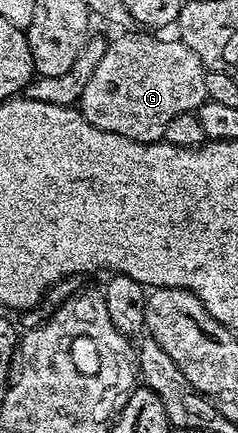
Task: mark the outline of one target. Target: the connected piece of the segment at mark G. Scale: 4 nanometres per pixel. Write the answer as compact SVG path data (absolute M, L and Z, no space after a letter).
M129 32L108 41L103 59L87 82L79 101L79 110L104 132L123 134L135 142L156 144L164 141L165 127L171 118L184 112L196 112L207 98L206 68L180 38L156 40L141 32Z

